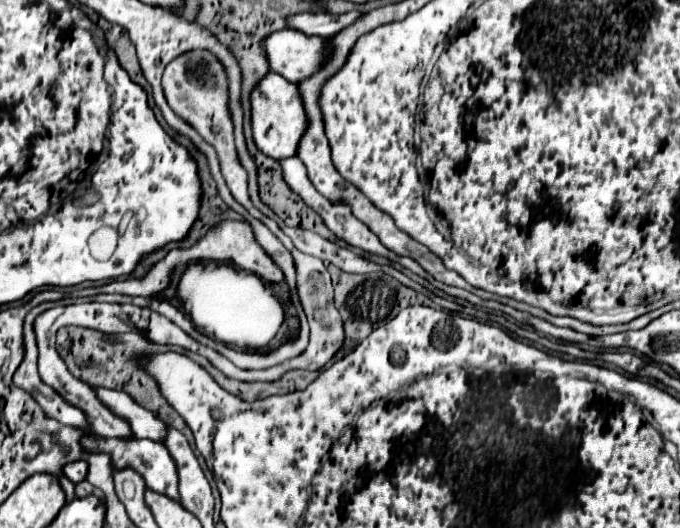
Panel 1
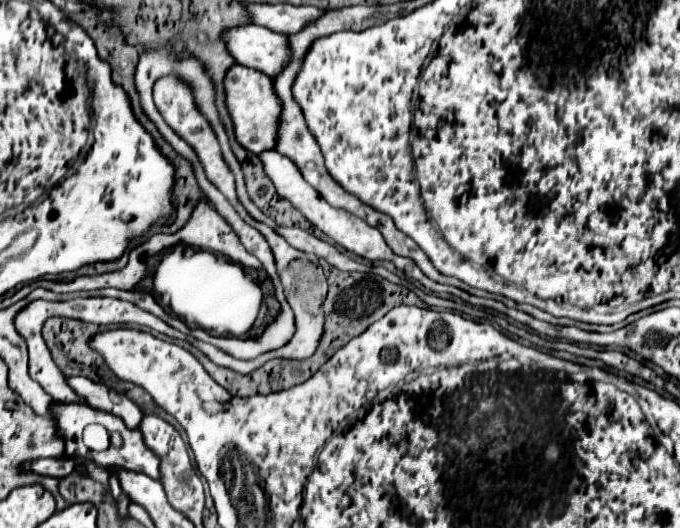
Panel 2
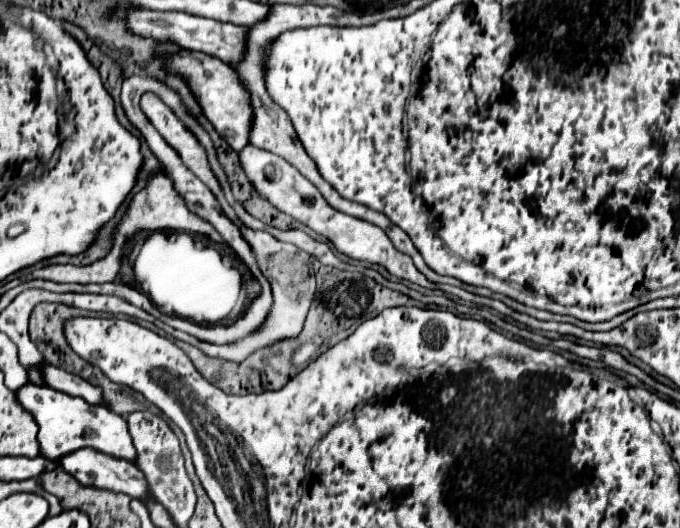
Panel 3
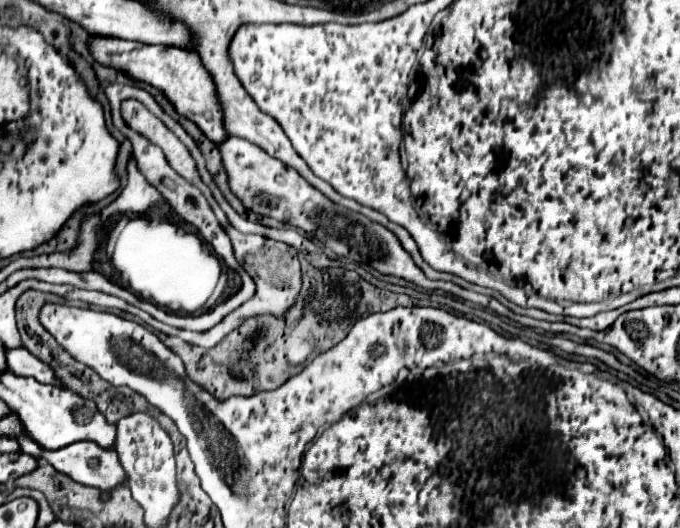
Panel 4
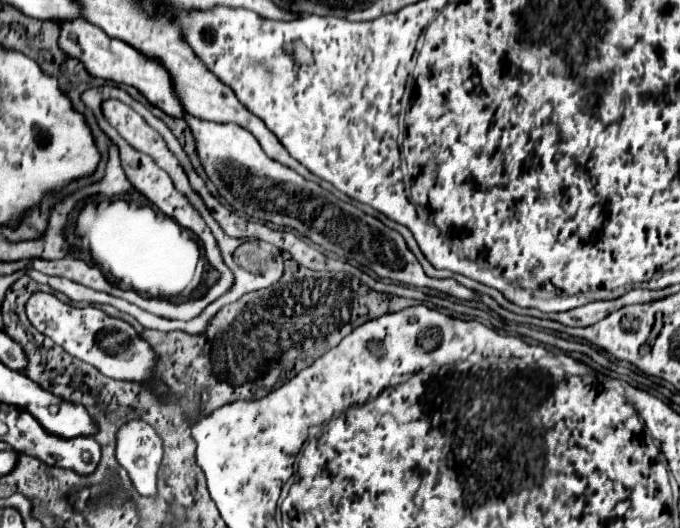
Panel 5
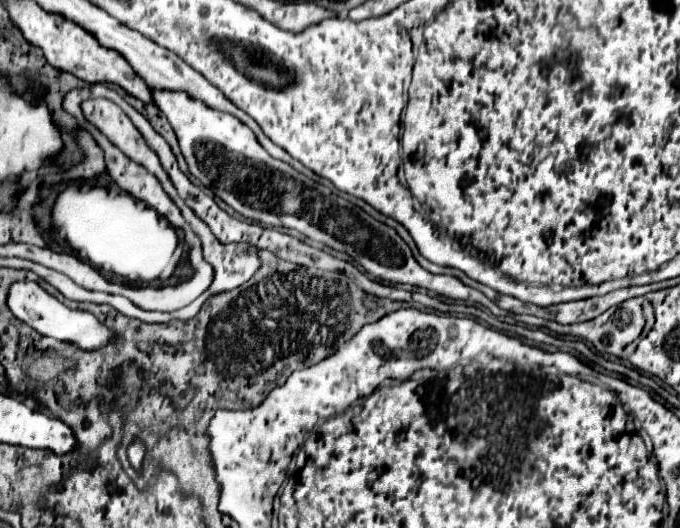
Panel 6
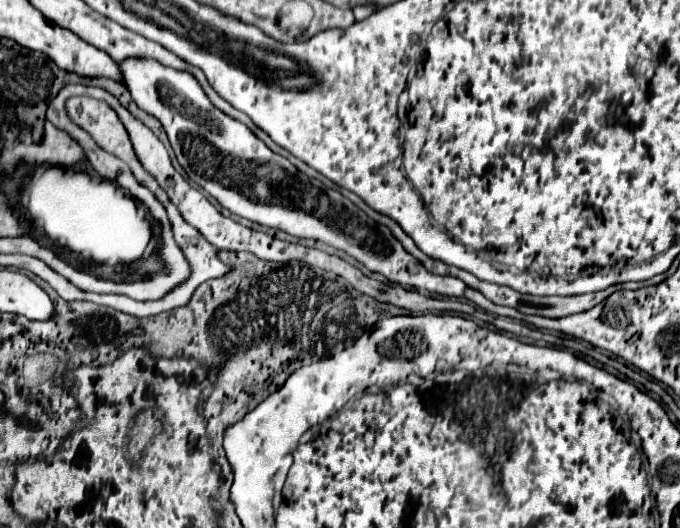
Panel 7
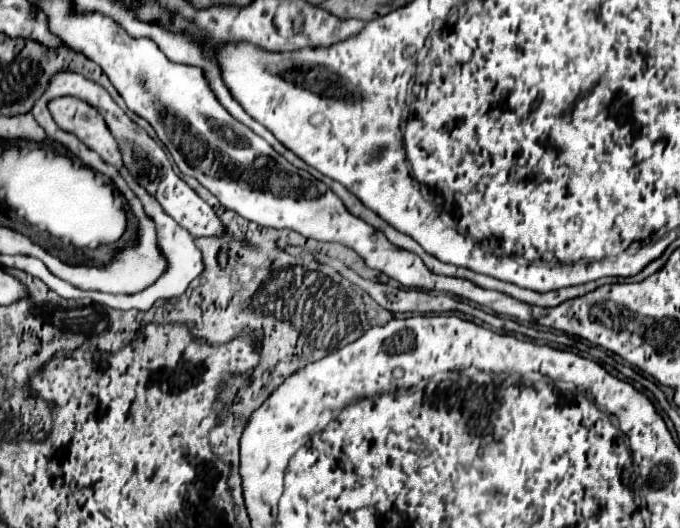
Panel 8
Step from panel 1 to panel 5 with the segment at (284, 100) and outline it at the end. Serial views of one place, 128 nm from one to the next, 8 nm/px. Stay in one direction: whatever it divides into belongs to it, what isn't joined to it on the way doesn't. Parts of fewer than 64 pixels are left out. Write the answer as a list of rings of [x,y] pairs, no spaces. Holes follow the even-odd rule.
[[[72,20],[72,22],[62,22],[62,34],[60,34],[60,48],[78,58],[86,70],[104,80],[114,80],[118,84],[128,84],[138,88],[150,104],[158,106],[166,114],[174,118],[184,118],[184,104],[180,104],[180,98],[176,96],[176,88],[172,88],[172,76],[168,78],[168,70],[160,64],[160,60],[148,60],[142,52],[136,52],[130,44],[124,44],[122,40],[106,36],[106,32],[100,32],[94,24],[88,24],[86,20]]]

